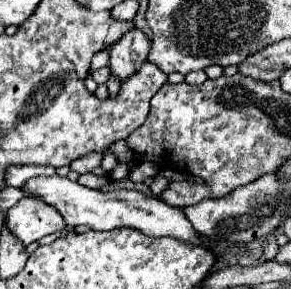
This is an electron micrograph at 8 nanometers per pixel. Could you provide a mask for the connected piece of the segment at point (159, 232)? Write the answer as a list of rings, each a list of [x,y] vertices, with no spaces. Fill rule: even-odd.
[[[58,174],[30,178],[22,186],[22,190],[26,192],[26,196],[42,198],[46,204],[54,206],[70,226],[88,224],[94,230],[114,230],[120,226],[132,226],[136,230],[142,230],[144,234],[150,234],[152,238],[174,236],[196,246],[202,244],[200,236],[196,234],[196,230],[192,230],[192,224],[180,208],[174,208],[158,198],[148,198],[136,190],[90,190]]]

